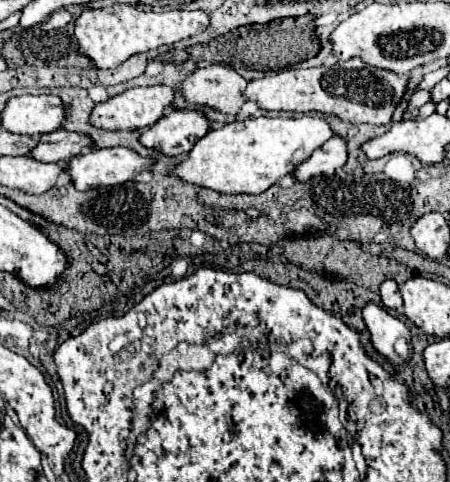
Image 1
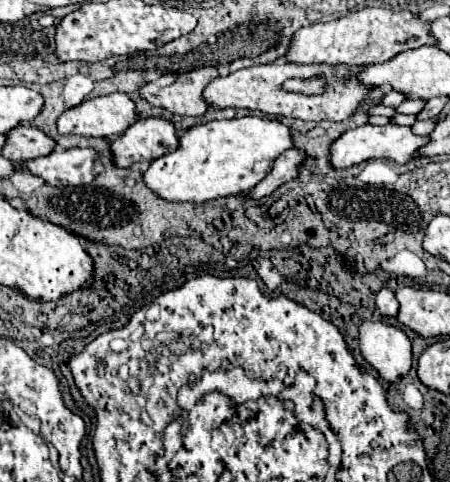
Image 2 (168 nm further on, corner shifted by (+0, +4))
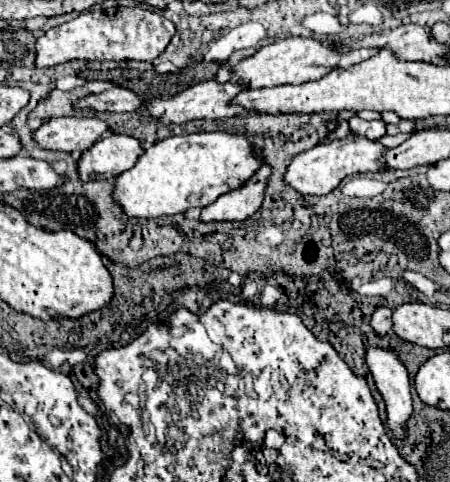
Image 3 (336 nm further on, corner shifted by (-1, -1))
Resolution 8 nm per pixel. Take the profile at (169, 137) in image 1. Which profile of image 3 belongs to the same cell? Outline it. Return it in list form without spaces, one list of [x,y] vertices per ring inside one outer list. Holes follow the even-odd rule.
[[[108,134],[100,138],[78,160],[78,172],[82,180],[110,180],[136,164],[136,158],[144,154],[138,138],[128,134]]]

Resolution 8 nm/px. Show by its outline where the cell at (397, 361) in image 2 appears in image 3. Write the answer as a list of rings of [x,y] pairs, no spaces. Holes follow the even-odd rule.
[[[372,346],[366,350],[366,364],[374,376],[378,392],[386,402],[388,426],[398,438],[402,438],[406,420],[412,414],[408,370],[394,348],[382,346]]]

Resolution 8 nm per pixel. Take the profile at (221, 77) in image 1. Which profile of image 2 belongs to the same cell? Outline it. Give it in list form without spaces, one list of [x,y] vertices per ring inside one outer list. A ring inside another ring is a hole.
[[[201,67],[189,73],[171,73],[147,81],[139,95],[153,107],[163,107],[177,115],[203,115],[209,107],[203,105],[203,89],[211,77],[219,77],[215,67]]]

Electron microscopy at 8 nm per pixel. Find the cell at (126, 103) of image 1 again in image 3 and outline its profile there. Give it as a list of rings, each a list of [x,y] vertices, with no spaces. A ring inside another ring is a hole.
[[[64,116],[50,118],[34,132],[34,140],[42,148],[64,150],[72,154],[80,154],[94,146],[98,138],[108,132],[108,122],[96,116]]]

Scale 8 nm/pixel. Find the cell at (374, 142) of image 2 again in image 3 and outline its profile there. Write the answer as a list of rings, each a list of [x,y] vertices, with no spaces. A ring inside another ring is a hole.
[[[350,134],[342,140],[332,140],[330,144],[316,144],[314,148],[298,154],[288,170],[284,180],[296,188],[300,194],[330,194],[346,176],[360,174],[360,172],[380,172],[384,170],[384,146],[378,140],[362,138],[356,134]]]

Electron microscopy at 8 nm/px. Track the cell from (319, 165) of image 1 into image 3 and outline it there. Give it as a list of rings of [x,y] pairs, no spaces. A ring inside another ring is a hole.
[[[262,166],[242,188],[228,192],[224,196],[220,196],[214,204],[206,206],[202,210],[202,220],[210,222],[210,220],[246,220],[248,216],[252,216],[264,200],[264,190],[268,184],[268,178],[272,174],[272,166]]]

